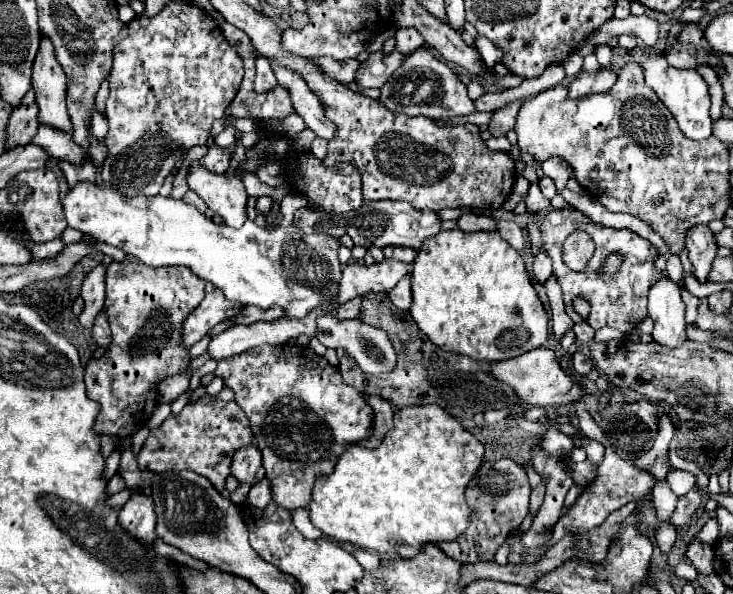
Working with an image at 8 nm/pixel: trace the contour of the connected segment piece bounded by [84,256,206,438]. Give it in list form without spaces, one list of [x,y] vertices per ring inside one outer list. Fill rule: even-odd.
[[[126,256],[122,262],[112,262],[106,270],[106,314],[112,330],[112,344],[104,358],[98,358],[94,364],[86,366],[86,390],[90,400],[100,402],[100,414],[96,416],[94,430],[98,434],[112,436],[128,436],[134,434],[140,426],[146,424],[148,416],[158,406],[158,382],[164,376],[178,374],[184,370],[188,360],[188,350],[178,348],[178,334],[182,330],[182,320],[192,312],[205,297],[205,284],[202,278],[194,276],[186,266],[170,266],[170,268],[150,268],[134,256]]]

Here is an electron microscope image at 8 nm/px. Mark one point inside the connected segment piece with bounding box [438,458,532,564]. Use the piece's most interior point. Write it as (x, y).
(501, 492)

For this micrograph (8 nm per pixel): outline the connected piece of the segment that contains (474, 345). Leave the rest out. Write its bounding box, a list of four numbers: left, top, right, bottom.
[410,228,550,362]

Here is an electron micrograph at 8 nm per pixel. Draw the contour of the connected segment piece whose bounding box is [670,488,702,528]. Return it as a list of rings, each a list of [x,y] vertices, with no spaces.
[[[692,488],[688,494],[684,494],[684,496],[678,498],[676,510],[670,516],[670,524],[674,524],[676,528],[682,528],[682,526],[690,524],[690,520],[698,512],[700,504],[702,504],[702,494],[700,494],[698,488]]]

